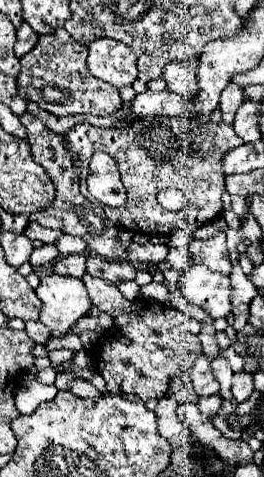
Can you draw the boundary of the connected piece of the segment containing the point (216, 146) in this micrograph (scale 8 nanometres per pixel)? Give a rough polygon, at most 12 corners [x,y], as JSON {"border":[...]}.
{"border":[[219,108],[205,124],[133,120],[81,122],[65,140],[107,152],[127,188],[117,228],[195,232],[223,212],[221,160],[243,144]]}

